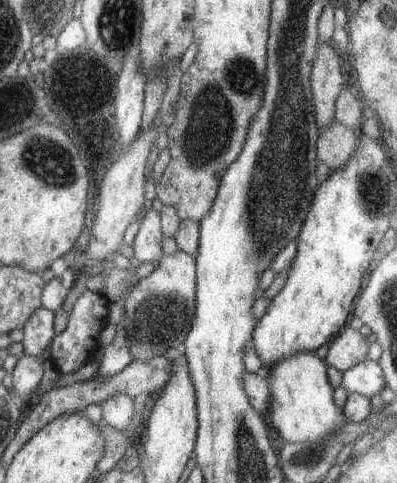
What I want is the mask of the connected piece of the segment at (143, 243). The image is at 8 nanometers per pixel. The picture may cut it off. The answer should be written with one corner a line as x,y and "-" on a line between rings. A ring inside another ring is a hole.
148,205
146,215
131,246
134,250
134,257
141,263
159,262
160,258
163,257
161,251
163,237
160,212

